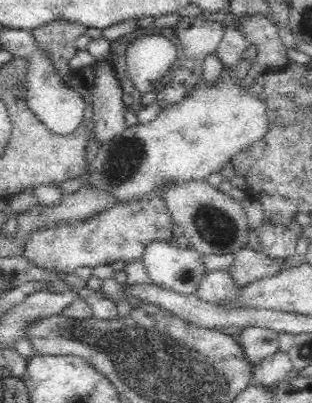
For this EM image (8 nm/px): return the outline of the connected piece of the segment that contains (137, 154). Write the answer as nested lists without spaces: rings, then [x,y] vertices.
[[[235,25],[225,27],[222,39],[215,49],[215,57],[221,63],[221,71],[212,85],[205,85],[202,79],[188,95],[165,107],[154,120],[128,126],[112,141],[102,143],[90,167],[87,167],[87,172],[84,174],[87,176],[81,177],[83,185],[104,188],[112,192],[119,203],[128,203],[128,200],[132,198],[139,198],[152,192],[159,193],[159,187],[166,182],[207,180],[212,173],[223,169],[226,163],[244,151],[246,147],[264,139],[268,133],[268,113],[266,113],[264,100],[258,98],[258,94],[254,94],[252,88],[242,87],[240,77],[230,75],[246,54],[249,44],[246,36]]]

